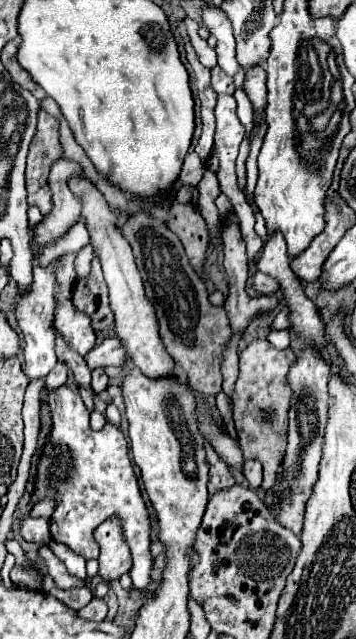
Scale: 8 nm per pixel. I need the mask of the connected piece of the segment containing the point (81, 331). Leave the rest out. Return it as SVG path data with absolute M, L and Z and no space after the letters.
M74 253L62 257L62 265L58 267L58 315L56 329L62 335L64 343L76 351L78 355L86 355L96 345L96 333L86 315L80 315L72 305L72 289L74 289Z

